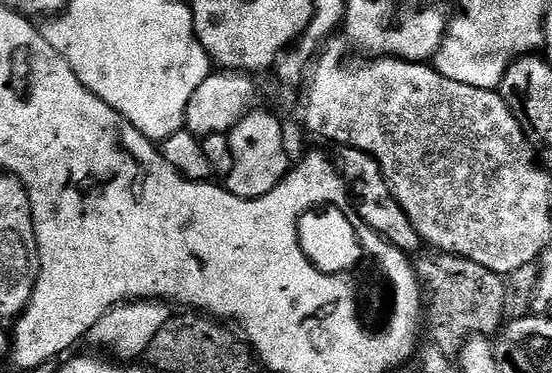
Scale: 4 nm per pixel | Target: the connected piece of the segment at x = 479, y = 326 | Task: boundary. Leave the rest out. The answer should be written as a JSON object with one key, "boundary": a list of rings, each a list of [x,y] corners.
{"boundary":[[[428,251],[423,255],[419,261],[416,261],[416,271],[418,267],[418,272],[416,272],[416,277],[419,281],[422,282],[423,290],[428,294],[428,333],[432,336],[433,344],[439,345],[446,353],[451,355],[457,354],[462,348],[462,344],[468,337],[473,333],[482,333],[487,335],[494,335],[501,330],[504,324],[504,314],[506,313],[506,293],[507,293],[507,282],[504,280],[503,274],[493,273],[488,267],[484,267],[480,263],[476,263],[472,259],[467,257],[458,257],[455,253],[444,253],[441,251]]]}

